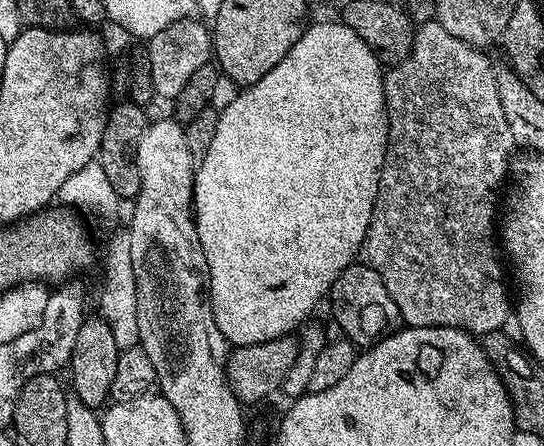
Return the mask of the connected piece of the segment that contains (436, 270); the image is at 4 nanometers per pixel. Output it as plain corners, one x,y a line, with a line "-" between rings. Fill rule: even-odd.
429,20
415,29
414,43
409,56
399,66
389,67
384,74
384,100
388,112
388,144
378,181
376,200
372,208
372,220
368,224
368,232
362,241
360,258
368,268
377,272
380,280
384,280
384,288
388,288
388,296
396,300
396,308
406,326
456,328
468,334
481,336
493,330
503,329
507,325
505,322
509,318
511,321
512,318
512,298
510,302
509,296
506,295
506,282
502,279
503,263
496,249
494,201
498,198
498,189
501,188
502,181
503,186
507,181
516,143
512,132
509,131
508,121
504,118
503,105
500,104
495,74
496,66
490,63
484,55
486,54
481,49
475,49
464,41
456,39
445,28
442,28
440,23

